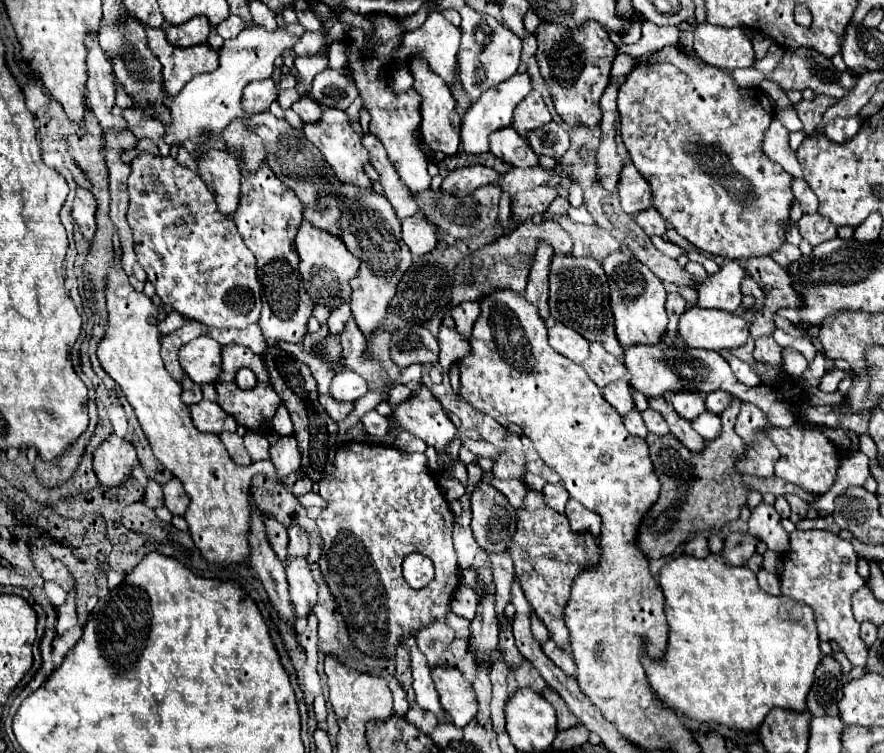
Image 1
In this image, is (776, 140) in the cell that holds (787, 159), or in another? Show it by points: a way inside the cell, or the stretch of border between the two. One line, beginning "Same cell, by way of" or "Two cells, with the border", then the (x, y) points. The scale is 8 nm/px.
Same cell, by way of (780, 150)

